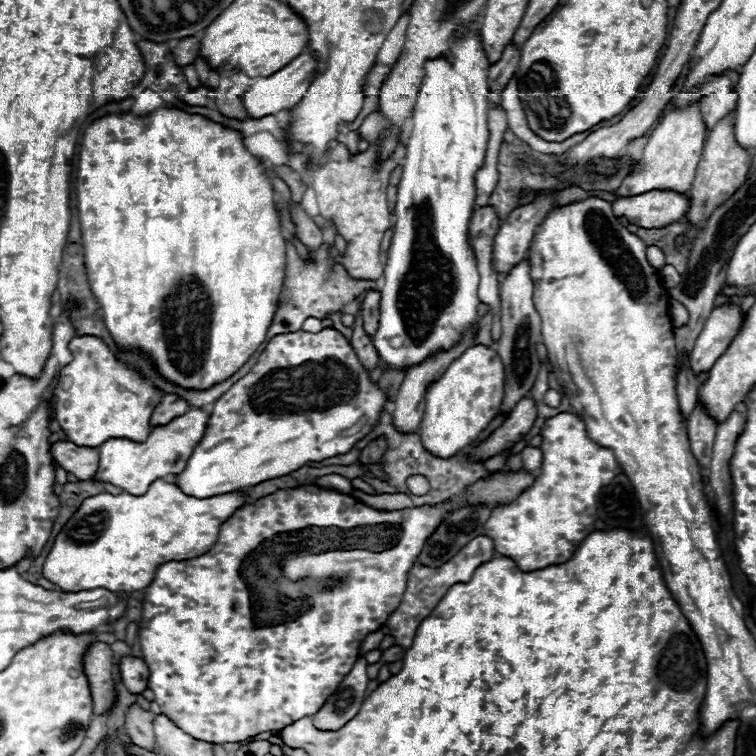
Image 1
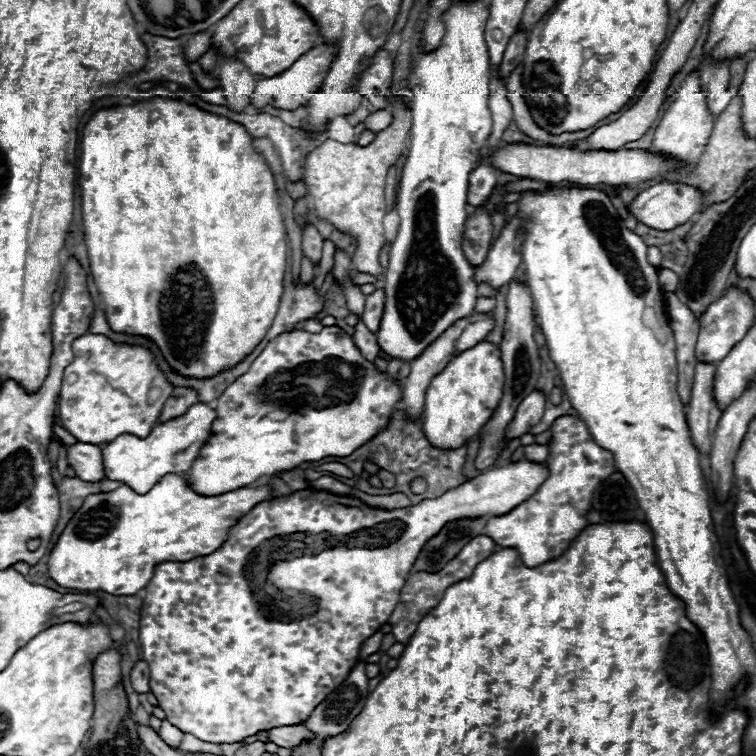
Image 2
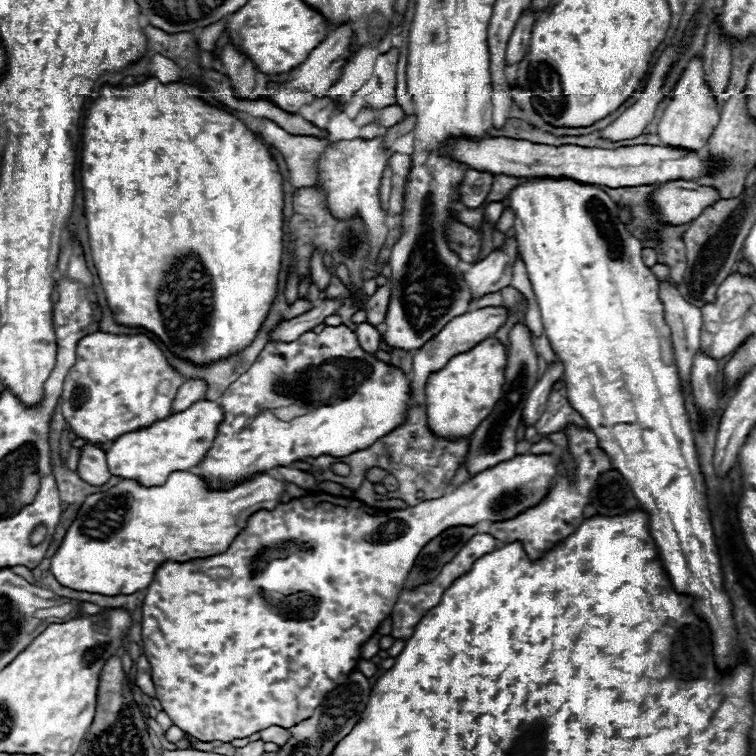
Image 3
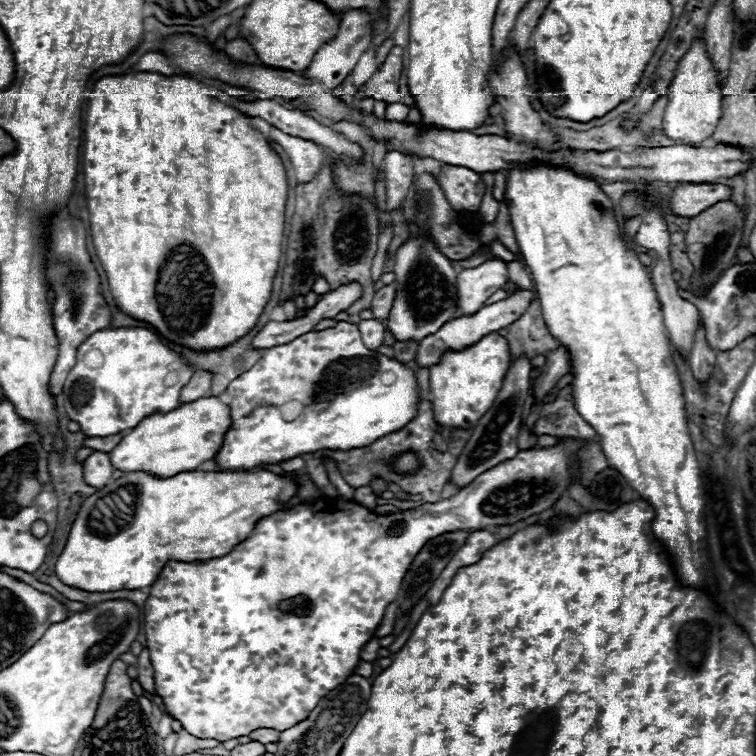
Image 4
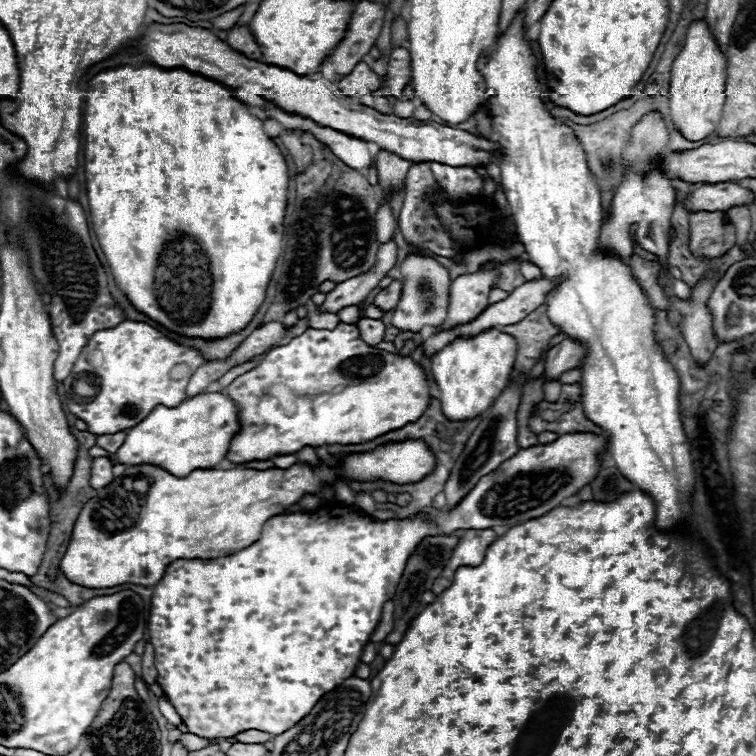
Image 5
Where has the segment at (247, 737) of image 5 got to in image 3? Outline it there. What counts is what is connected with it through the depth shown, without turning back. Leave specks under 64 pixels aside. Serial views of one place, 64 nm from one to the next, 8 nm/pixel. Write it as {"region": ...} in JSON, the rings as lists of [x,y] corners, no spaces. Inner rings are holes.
{"region":[[[270,726],[266,730],[260,732],[264,742],[274,742],[278,746],[284,746],[290,740],[290,730],[288,728],[280,728],[280,726]]]}

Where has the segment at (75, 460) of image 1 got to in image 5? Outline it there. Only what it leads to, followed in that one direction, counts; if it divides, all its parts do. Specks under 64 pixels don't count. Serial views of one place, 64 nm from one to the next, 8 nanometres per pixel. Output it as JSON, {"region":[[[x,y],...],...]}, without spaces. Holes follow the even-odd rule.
{"region":[[[104,456],[94,458],[92,468],[90,468],[90,486],[94,486],[96,490],[102,486],[108,486],[114,480],[112,466],[114,462],[110,458],[104,458]]]}

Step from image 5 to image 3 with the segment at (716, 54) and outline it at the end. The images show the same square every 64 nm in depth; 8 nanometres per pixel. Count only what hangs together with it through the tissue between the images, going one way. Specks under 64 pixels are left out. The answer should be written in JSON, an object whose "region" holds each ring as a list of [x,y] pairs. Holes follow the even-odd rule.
{"region":[[[694,58],[672,90],[670,102],[668,102],[664,114],[658,122],[658,138],[660,138],[662,146],[682,148],[682,150],[690,150],[690,152],[698,154],[698,152],[704,150],[714,126],[718,124],[718,118],[720,118],[720,112],[716,108],[714,96],[710,94],[706,82],[704,82],[702,60]]]}

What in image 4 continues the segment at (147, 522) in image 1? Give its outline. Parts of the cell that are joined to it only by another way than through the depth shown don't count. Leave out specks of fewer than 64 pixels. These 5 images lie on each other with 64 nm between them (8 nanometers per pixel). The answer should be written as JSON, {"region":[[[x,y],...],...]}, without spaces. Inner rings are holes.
{"region":[[[192,470],[192,472],[180,472],[180,474],[170,476],[170,478],[162,478],[162,480],[152,478],[152,476],[144,474],[144,472],[124,474],[122,478],[112,480],[110,484],[102,486],[96,494],[92,494],[90,498],[84,500],[84,504],[82,504],[82,508],[80,508],[80,512],[78,512],[78,516],[76,516],[72,528],[70,528],[66,546],[64,546],[62,554],[58,556],[58,560],[54,564],[54,572],[66,586],[80,588],[80,590],[86,590],[86,592],[116,592],[116,590],[122,590],[122,588],[140,590],[140,588],[152,586],[156,576],[164,568],[164,564],[170,562],[170,560],[192,562],[192,560],[208,560],[208,558],[218,558],[218,556],[228,554],[240,540],[248,538],[248,534],[252,532],[258,518],[274,514],[276,510],[280,510],[282,504],[288,502],[296,494],[296,490],[298,490],[298,486],[296,486],[296,482],[292,478],[284,478],[284,476],[266,472],[266,470],[256,470],[256,472],[198,472],[198,470]]]}

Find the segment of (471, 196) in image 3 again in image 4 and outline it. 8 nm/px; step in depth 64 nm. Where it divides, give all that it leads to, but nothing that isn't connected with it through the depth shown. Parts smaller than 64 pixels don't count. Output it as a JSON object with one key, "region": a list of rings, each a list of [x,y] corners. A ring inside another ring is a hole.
{"region":[[[442,166],[440,186],[454,210],[476,212],[486,194],[484,180],[478,172],[462,166]]]}

